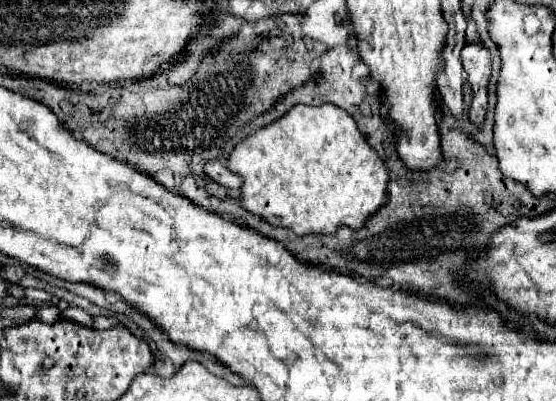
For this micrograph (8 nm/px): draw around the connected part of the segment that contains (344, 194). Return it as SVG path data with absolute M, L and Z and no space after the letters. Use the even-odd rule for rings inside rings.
M298 104L280 120L248 136L234 148L228 170L244 178L242 206L276 227L290 228L298 236L316 232L336 232L340 226L364 228L366 222L386 204L390 170L384 158L368 144L358 130L356 120L334 104L304 106Z

